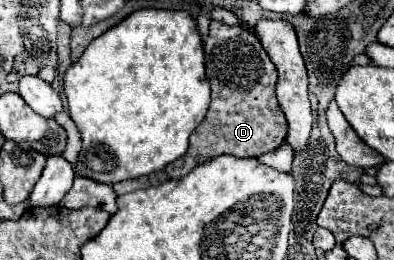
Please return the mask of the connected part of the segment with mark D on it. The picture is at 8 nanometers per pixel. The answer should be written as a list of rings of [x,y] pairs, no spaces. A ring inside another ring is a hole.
[[[210,23],[210,35],[204,43],[206,77],[212,87],[212,101],[204,121],[190,135],[186,155],[166,167],[172,179],[180,179],[196,165],[222,153],[234,157],[260,157],[278,149],[286,141],[288,123],[276,101],[278,73],[262,43],[242,27]]]

